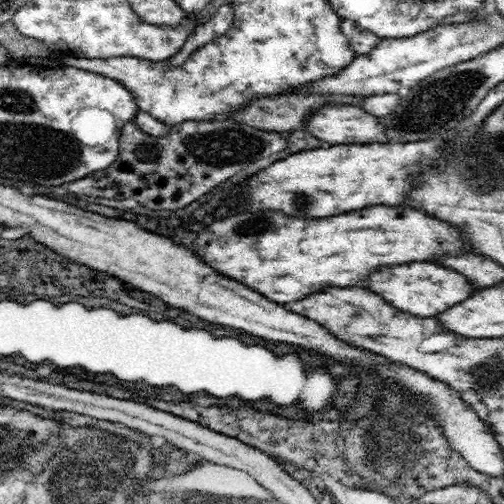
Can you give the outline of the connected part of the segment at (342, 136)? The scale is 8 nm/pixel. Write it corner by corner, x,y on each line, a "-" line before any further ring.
324,106
310,116
304,130
334,146
368,144
384,132
384,126
360,106

